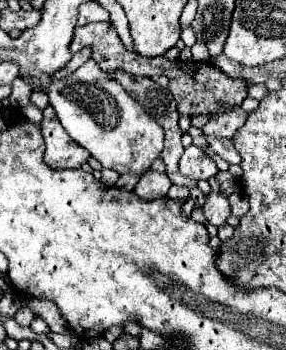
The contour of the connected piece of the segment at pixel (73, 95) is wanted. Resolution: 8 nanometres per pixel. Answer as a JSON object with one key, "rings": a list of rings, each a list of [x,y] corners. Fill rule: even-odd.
{"rings":[[[88,59],[80,69],[64,79],[54,79],[46,93],[66,133],[78,145],[86,147],[90,155],[102,163],[102,167],[110,167],[118,173],[142,175],[162,153],[164,129],[126,93],[116,79],[102,73],[96,61]]]}

